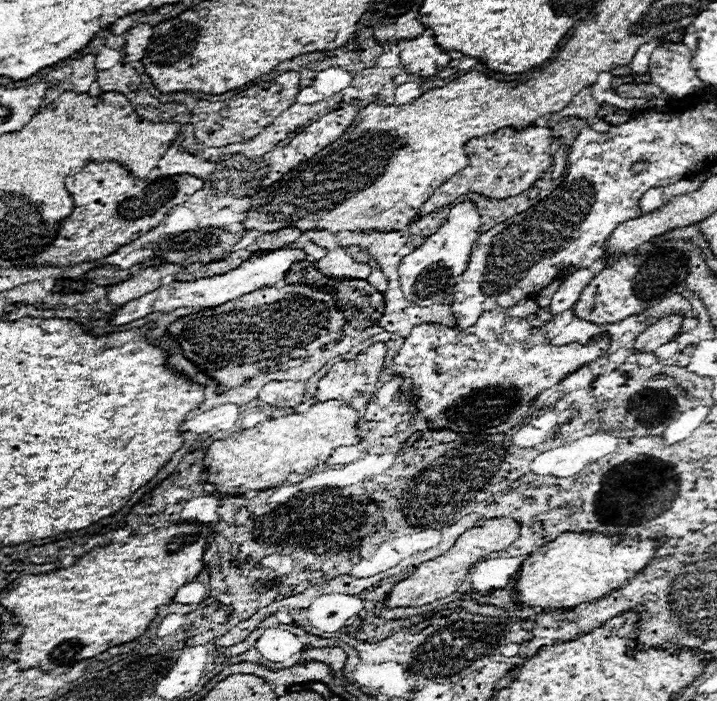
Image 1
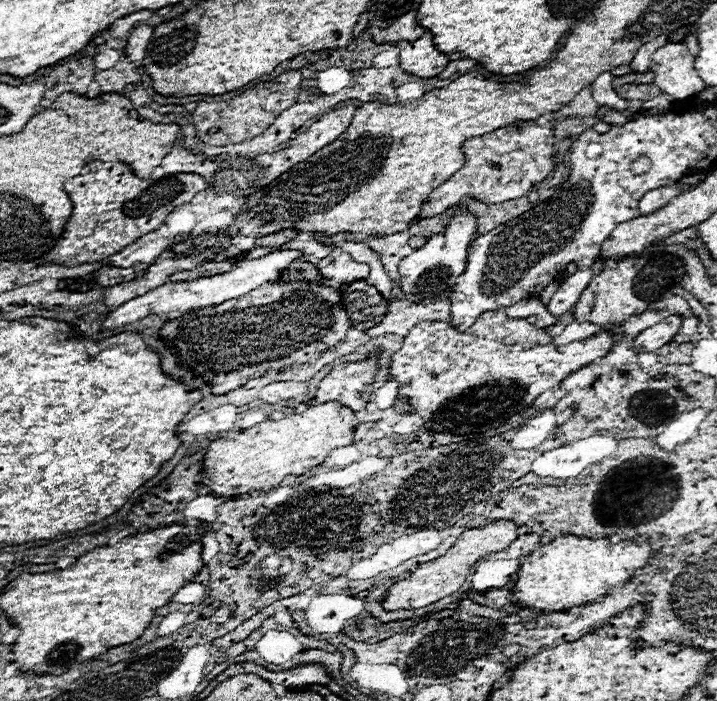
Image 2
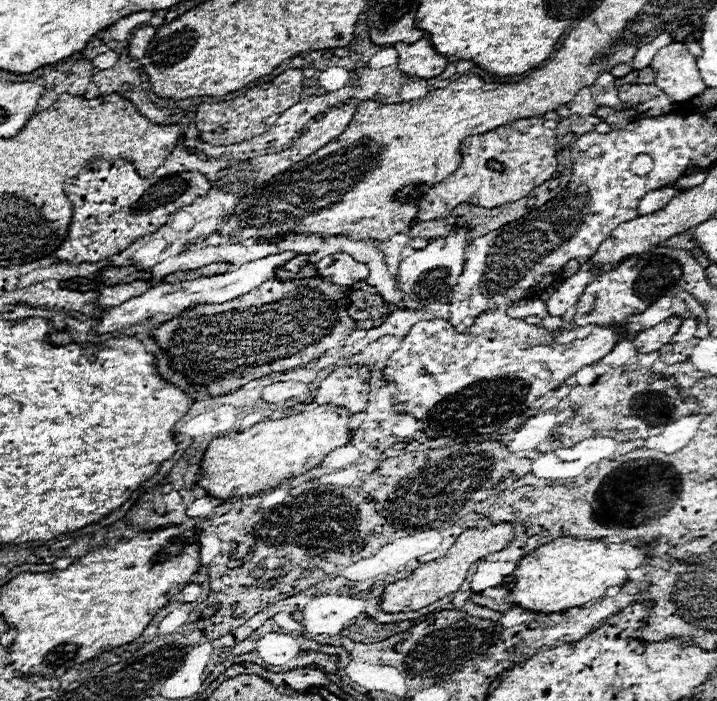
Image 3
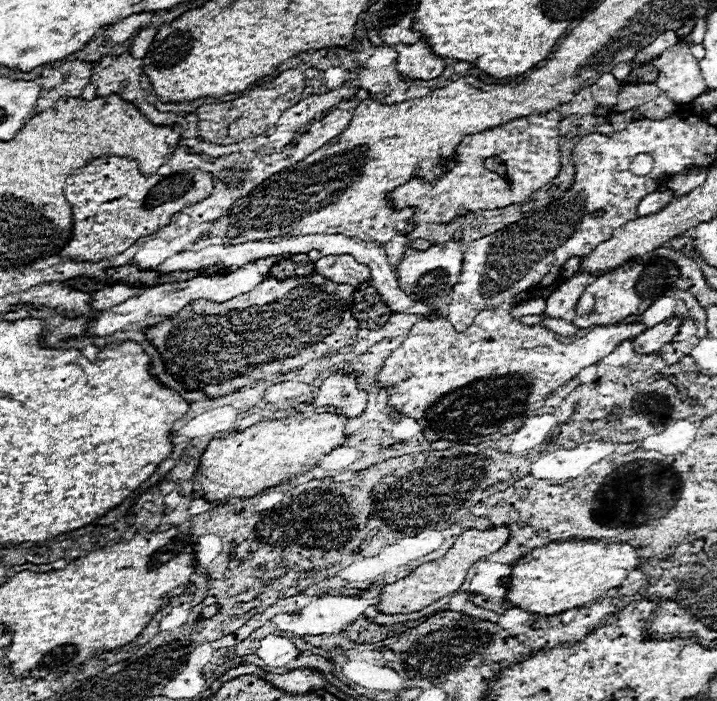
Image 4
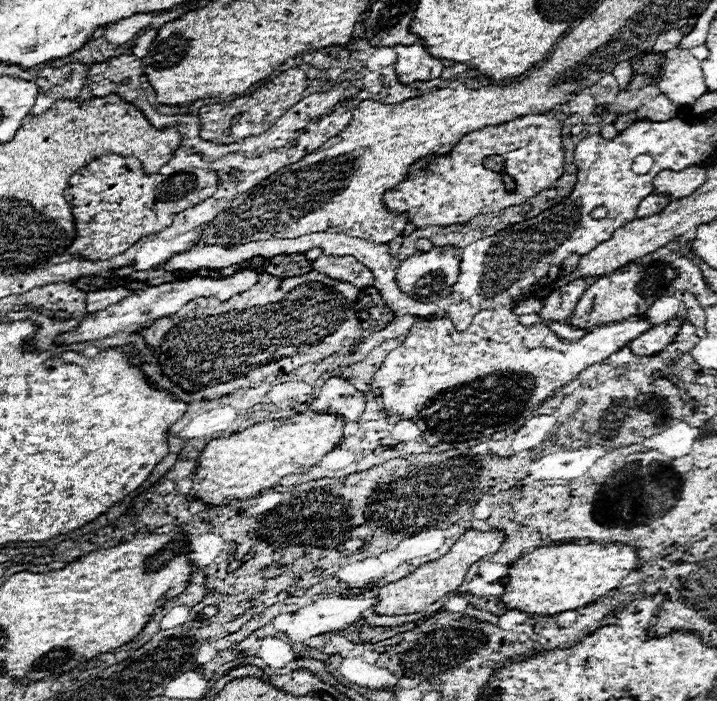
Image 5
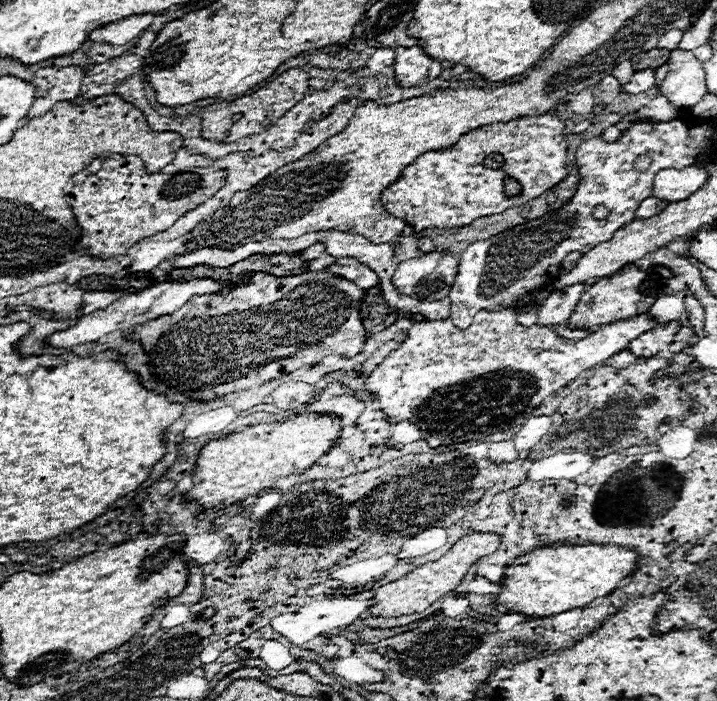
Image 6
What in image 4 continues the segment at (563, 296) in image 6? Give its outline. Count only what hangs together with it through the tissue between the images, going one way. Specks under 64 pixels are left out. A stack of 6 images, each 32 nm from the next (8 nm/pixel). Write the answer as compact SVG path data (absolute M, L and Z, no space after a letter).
M578 274L572 276L568 282L564 282L562 286L558 286L548 298L546 298L546 308L544 308L544 316L548 318L566 318L566 314L570 310L574 310L576 302L580 300L584 288L588 284L592 284L594 276L588 274Z

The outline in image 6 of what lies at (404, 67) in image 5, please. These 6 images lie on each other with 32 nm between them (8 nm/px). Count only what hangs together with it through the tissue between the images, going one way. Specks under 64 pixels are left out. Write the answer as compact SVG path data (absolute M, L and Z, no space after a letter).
M420 46L396 48L394 76L396 76L396 84L402 88L424 86L430 80L438 78L442 70L444 70L442 64L426 56Z

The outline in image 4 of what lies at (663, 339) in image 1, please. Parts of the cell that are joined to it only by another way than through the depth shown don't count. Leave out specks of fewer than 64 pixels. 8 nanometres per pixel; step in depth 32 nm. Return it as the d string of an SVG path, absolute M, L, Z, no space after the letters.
M670 318L670 322L662 322L658 326L648 328L646 332L638 334L632 340L634 352L636 354L652 354L652 352L660 352L664 348L664 344L672 342L672 338L678 334L682 320L680 318Z

